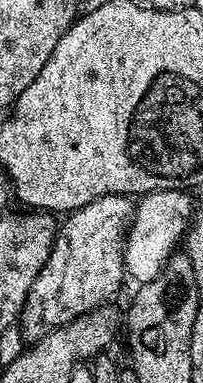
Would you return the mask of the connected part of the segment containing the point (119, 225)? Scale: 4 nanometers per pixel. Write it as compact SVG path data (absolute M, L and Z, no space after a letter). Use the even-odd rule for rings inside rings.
M109 193L106 197L96 199L84 207L75 209L59 224L58 233L54 236L54 246L44 263L44 267L36 275L32 287L22 304L20 326L27 342L33 343L59 325L67 325L85 313L109 302L121 287L126 277L126 264L122 261L122 250L126 239L126 231L130 228L132 201L129 196L120 193Z

